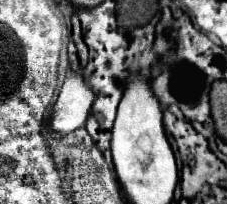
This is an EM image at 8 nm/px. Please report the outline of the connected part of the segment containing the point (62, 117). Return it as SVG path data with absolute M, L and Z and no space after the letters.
M67 71L67 79L63 83L63 89L53 105L51 111L51 131L55 137L65 137L67 133L79 129L85 125L91 105L93 105L93 91L81 77L81 73Z

